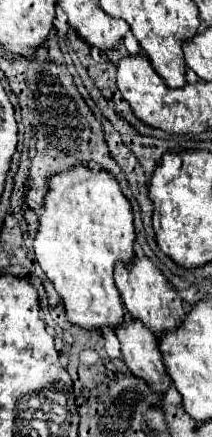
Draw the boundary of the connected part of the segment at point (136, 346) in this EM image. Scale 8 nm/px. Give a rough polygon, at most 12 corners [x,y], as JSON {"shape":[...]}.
{"shape":[[134,317],[114,331],[122,359],[158,393],[170,377],[156,335]]}

